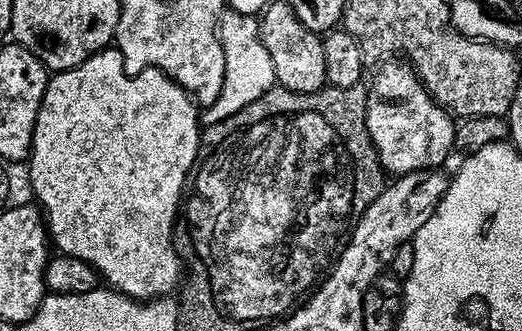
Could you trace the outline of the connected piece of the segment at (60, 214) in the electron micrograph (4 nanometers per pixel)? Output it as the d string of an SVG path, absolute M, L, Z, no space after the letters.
M110 46L102 52L96 52L94 56L87 58L74 68L53 72L49 77L47 90L43 94L43 102L37 111L33 131L33 149L29 152L27 161L29 184L33 187L34 198L32 199L36 201L43 213L52 247L60 255L74 256L87 262L99 273L100 279L110 289L116 289L123 295L132 296L139 301L168 297L173 292L172 288L176 289L183 280L183 261L175 243L175 225L179 220L179 209L189 173L193 171L193 163L201 145L202 131L203 124L199 119L198 105L180 84L175 83L166 72L160 72L158 68L144 68L139 73L131 74L126 70L121 53L116 47Z

